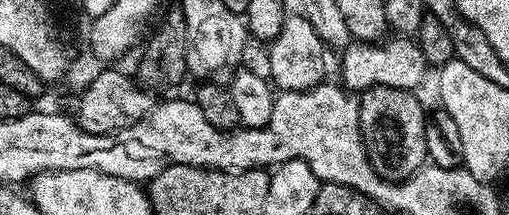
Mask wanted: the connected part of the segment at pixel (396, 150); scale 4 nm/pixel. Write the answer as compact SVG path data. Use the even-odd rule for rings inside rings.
M376 85L361 92L358 99L360 133L368 161L380 177L401 181L415 175L427 162L424 133L428 111L416 96L414 91L388 85Z

